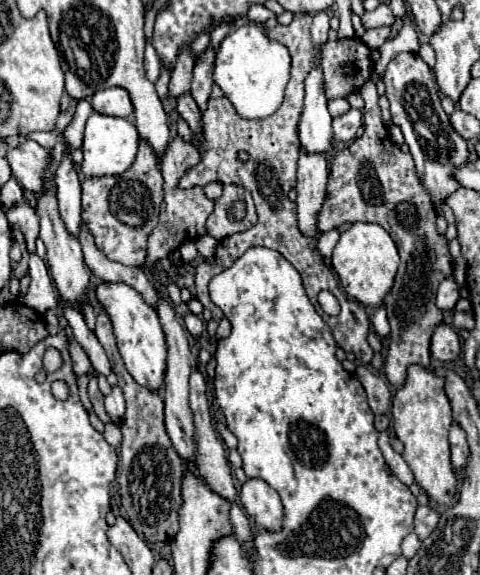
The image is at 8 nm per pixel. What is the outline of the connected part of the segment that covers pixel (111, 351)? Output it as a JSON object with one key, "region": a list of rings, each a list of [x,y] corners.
{"region":[[[102,309],[96,317],[96,337],[108,353],[112,371],[118,375],[118,387],[122,387],[126,397],[126,417],[122,421],[122,445],[120,445],[120,465],[116,473],[118,493],[122,497],[122,509],[134,531],[148,543],[164,541],[168,543],[178,533],[178,511],[182,507],[182,475],[184,463],[172,441],[168,439],[164,427],[164,401],[156,391],[138,385],[126,371],[124,361],[116,347],[116,337],[112,331],[112,321]]]}

